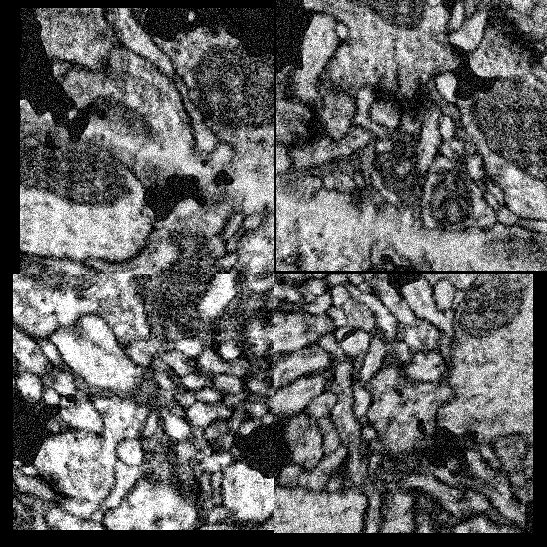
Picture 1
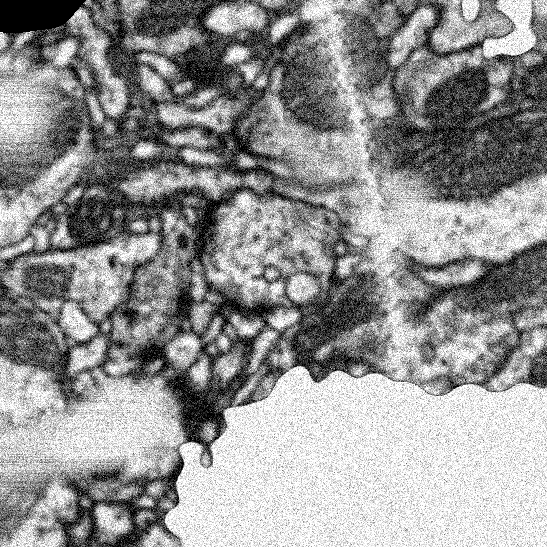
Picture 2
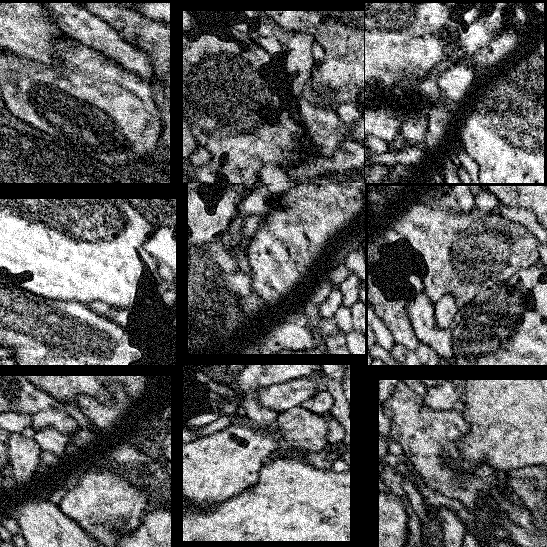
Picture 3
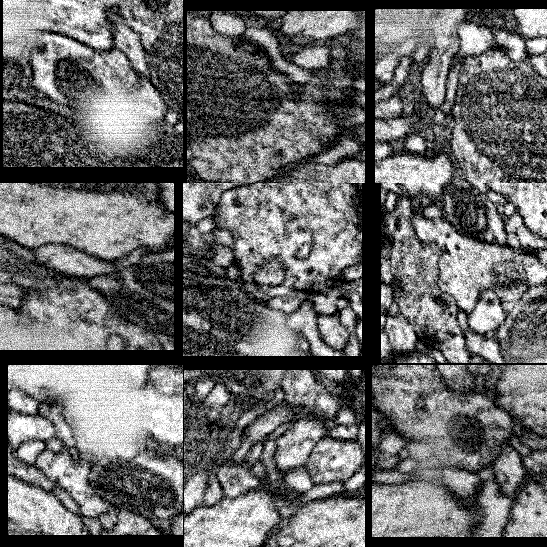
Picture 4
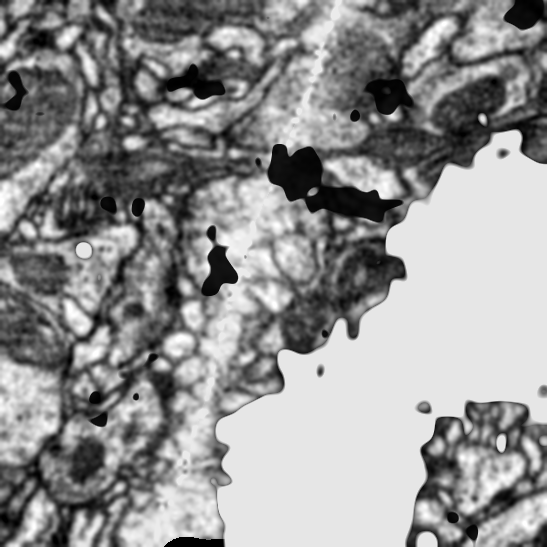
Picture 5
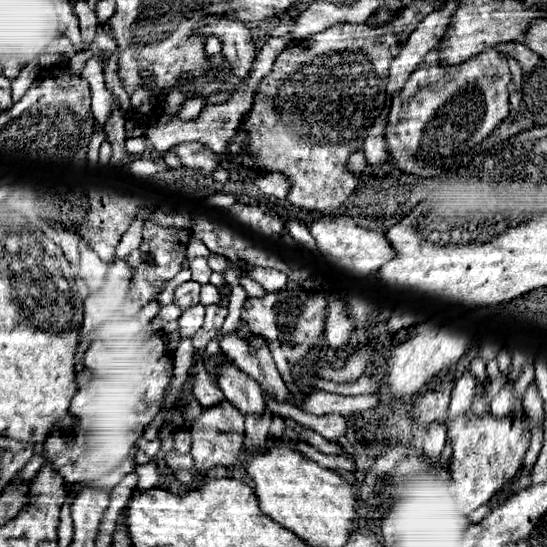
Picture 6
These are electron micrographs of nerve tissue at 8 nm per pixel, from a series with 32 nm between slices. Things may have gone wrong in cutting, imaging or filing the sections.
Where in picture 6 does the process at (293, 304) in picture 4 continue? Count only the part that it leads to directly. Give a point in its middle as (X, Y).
(272, 280)

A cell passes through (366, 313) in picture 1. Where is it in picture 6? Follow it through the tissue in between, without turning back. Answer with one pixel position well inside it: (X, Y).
(186, 296)

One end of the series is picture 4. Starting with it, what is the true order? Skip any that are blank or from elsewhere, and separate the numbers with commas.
4, 2, 5, 6, 3, 1

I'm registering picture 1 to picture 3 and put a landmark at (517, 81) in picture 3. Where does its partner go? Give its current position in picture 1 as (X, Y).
(534, 125)

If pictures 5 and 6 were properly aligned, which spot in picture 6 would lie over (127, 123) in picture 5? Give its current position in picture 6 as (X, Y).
(130, 148)

